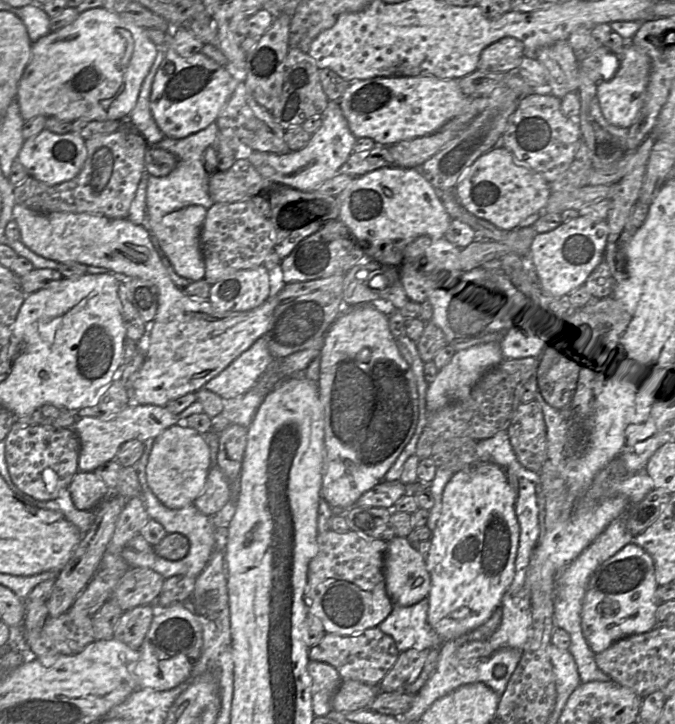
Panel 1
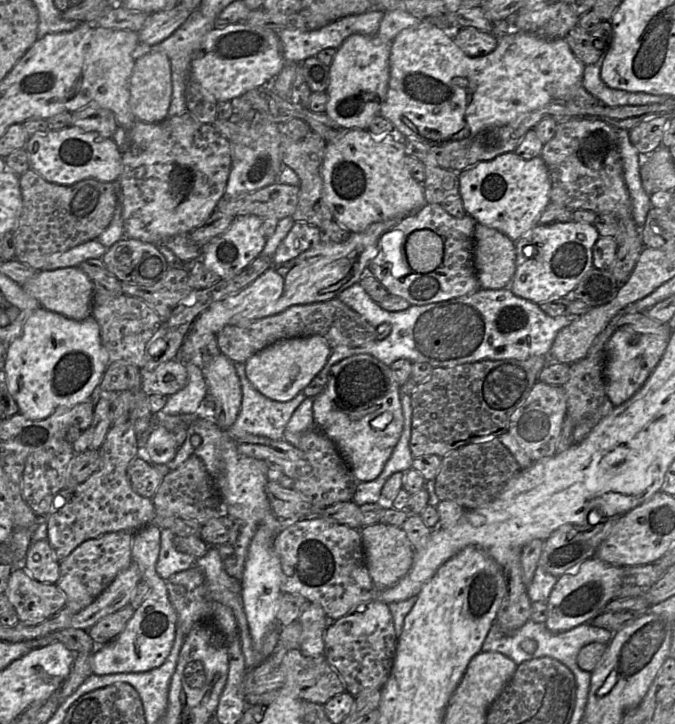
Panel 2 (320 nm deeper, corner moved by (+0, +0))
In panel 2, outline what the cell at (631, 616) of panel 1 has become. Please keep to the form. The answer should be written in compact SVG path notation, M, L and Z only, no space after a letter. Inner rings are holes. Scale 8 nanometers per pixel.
M596 556L567 570L558 580L548 598L548 617L544 622L552 632L568 631L590 622L599 615L607 603L615 598L623 585L621 567L607 563Z

